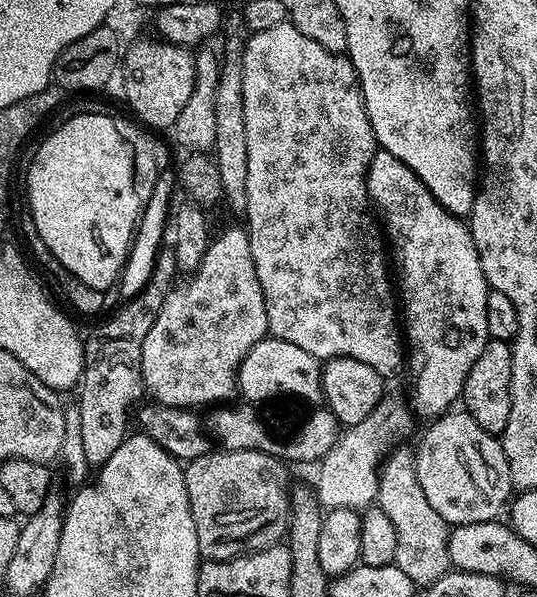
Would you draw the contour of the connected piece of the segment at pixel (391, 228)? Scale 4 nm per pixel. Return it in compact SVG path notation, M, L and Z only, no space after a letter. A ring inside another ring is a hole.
M376 148L367 172L367 195L382 228L385 230L385 237L389 242L390 252L393 254L393 273L397 278L397 297L401 302L401 325L405 330L405 345L409 350L411 373L415 376L415 390L411 393L412 401L409 403L418 416L420 413L421 416L427 417L426 419L434 419L448 412L462 398L465 379L469 375L473 363L477 363L481 351L485 351L489 340L485 327L485 303L487 302L489 286L481 271L481 259L477 255L477 247L473 243L473 235L468 222L462 217L455 217L449 211L445 211L445 207L441 207L441 203L437 203L437 199L433 199L433 195L421 183L421 179L417 179L417 175L413 175L413 171L409 171L409 167L405 167L405 163L401 163L401 159L397 159L397 155L389 155L389 151Z

